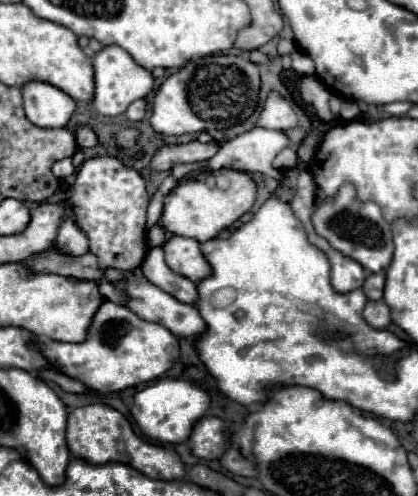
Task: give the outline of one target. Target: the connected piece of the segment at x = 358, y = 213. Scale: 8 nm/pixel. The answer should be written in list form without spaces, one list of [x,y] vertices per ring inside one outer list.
[[[346,184],[340,188],[336,198],[324,202],[312,212],[312,224],[316,234],[326,238],[336,250],[344,256],[354,258],[370,272],[382,272],[392,262],[392,230],[390,224],[382,218],[380,208],[374,202],[358,202],[354,186]]]

